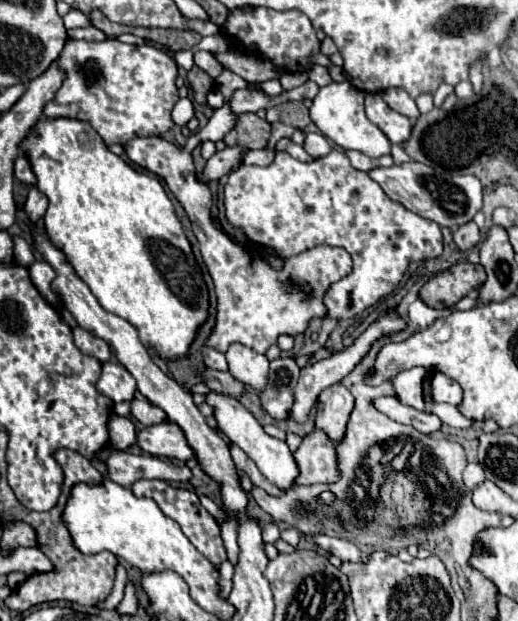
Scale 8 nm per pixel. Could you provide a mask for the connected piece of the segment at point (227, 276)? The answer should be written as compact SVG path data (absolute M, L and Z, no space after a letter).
M149 136L129 140L125 152L137 166L165 180L193 224L193 232L201 244L203 262L213 278L217 294L217 322L205 346L225 352L231 342L241 342L247 348L265 354L267 348L277 342L279 334L303 334L311 318L323 318L327 314L323 306L325 288L351 272L351 256L343 248L317 246L301 256L285 260L283 270L273 270L257 252L249 252L213 224L209 186L197 180L191 160L191 150L195 146L197 144L191 142L185 148L179 148L159 136Z

